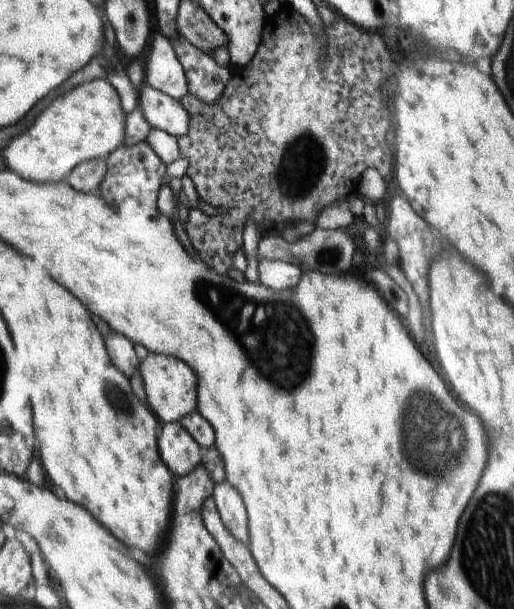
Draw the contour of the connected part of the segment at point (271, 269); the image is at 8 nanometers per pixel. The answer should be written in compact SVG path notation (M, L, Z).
M258 259L258 282L274 291L294 289L302 277L300 268L289 262Z

